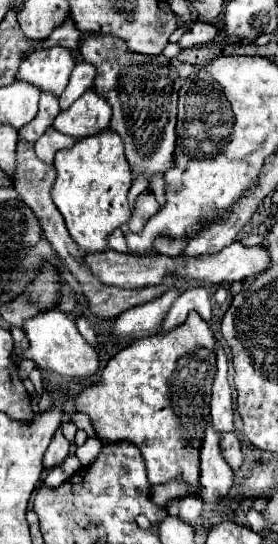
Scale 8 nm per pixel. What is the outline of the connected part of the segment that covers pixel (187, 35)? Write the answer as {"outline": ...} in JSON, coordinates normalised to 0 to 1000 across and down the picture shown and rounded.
{"outline":[[[723,33],[694,37],[694,44],[658,59],[658,66],[644,70],[644,85],[651,88],[687,88],[687,85],[730,85],[766,77],[781,66],[781,51]]]}

